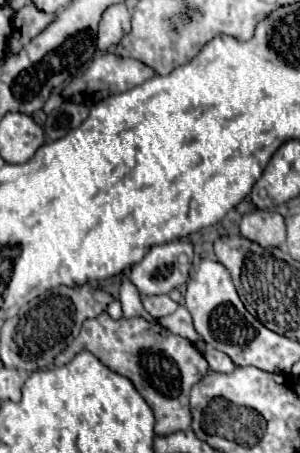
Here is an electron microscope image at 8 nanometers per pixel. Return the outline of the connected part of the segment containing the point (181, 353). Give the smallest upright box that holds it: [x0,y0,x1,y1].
[54,313,208,435]

